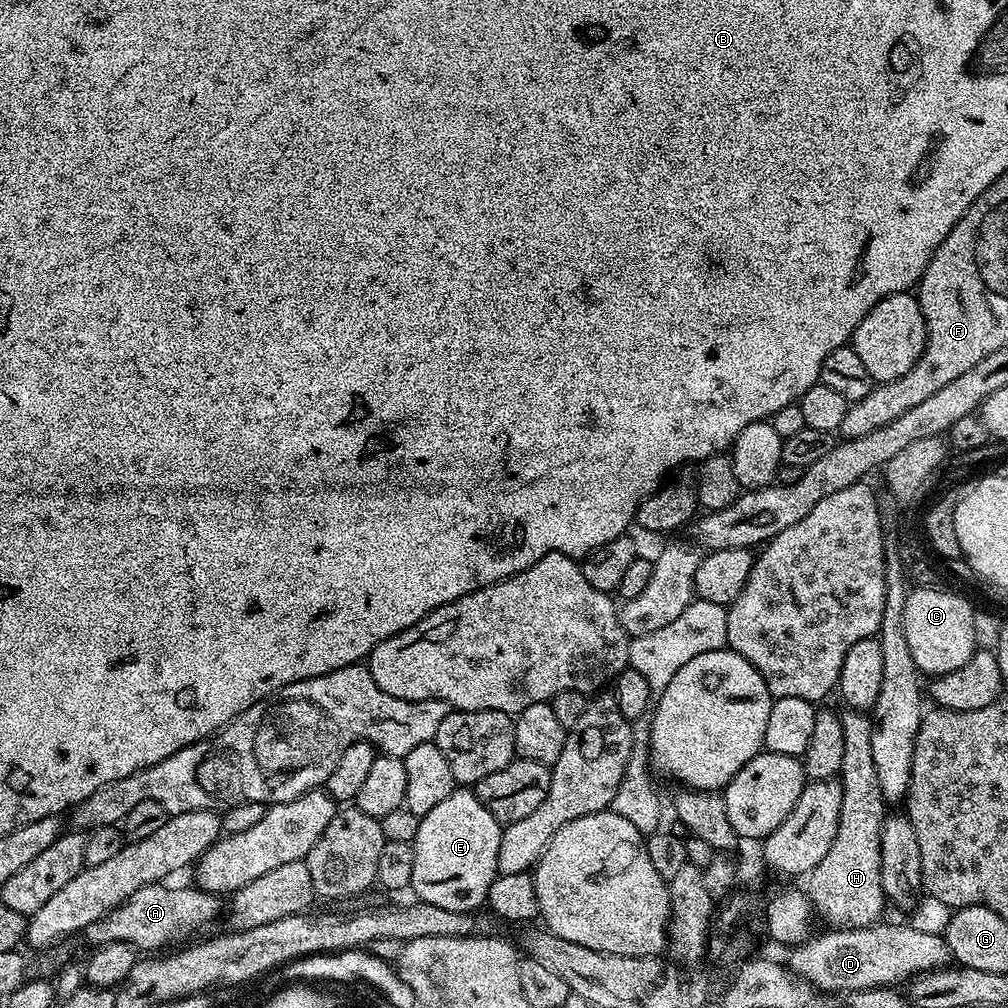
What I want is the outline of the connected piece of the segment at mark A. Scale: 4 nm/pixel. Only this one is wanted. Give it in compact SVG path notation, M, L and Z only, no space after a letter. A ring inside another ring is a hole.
M167 883L147 884L142 890L134 890L130 898L113 908L108 915L86 930L86 937L92 946L105 944L126 944L141 953L152 954L171 940L180 940L216 920L220 912L221 897L199 887L167 888ZM158 948L158 949L155 949Z

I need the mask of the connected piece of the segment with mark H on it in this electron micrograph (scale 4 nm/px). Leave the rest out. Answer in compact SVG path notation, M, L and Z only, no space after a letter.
M844 710L839 713L842 722L842 766L838 777L842 786L842 806L838 814L838 834L830 842L830 850L822 857L822 862L807 873L806 895L817 917L824 916L825 925L836 930L851 930L869 927L881 919L886 905L882 890L882 825L886 815L886 805L882 789L878 786L878 773L874 767L874 753L870 746L872 721L863 711Z

